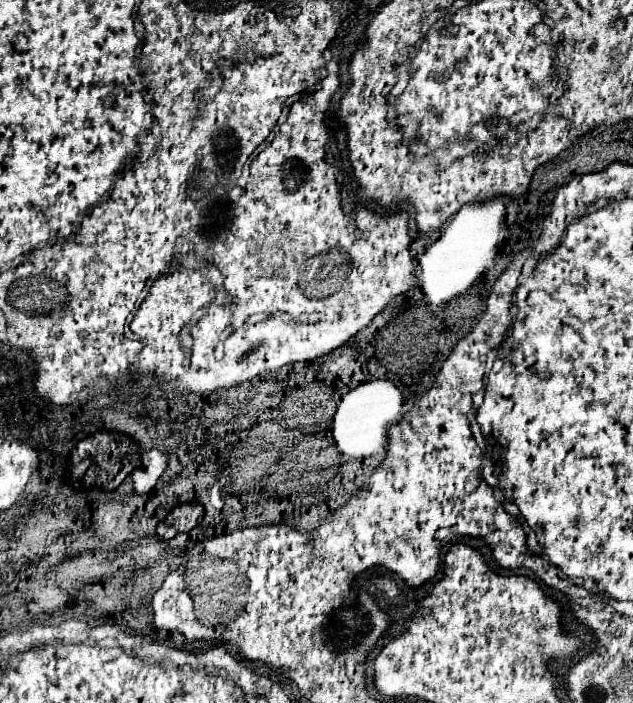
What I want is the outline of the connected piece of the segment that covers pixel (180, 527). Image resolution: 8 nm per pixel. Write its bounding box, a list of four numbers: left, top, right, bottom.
[157,503,203,541]

